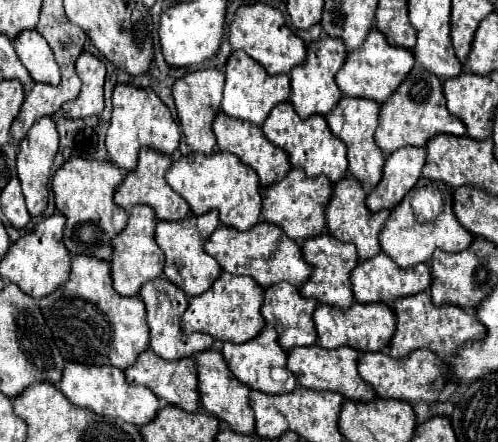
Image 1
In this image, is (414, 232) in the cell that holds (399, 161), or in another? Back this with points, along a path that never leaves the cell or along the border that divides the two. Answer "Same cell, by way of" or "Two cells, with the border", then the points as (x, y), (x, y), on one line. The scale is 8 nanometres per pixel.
Two cells, with the border (390, 210), (392, 208), (397, 207), (397, 205), (399, 205), (399, 203), (408, 194), (411, 193)

